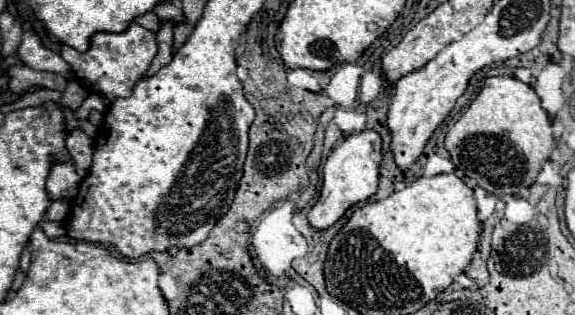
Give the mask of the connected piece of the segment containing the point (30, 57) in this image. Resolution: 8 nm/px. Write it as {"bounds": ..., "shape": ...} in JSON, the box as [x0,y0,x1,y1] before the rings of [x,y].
{"bounds":[17,23,73,79],"shape":[[[25,23],[25,35],[23,35],[23,41],[21,41],[21,47],[19,47],[17,55],[31,69],[61,73],[67,79],[71,79],[71,75],[73,75],[73,71],[71,71],[71,67],[65,59],[61,59],[57,53],[53,53],[49,49],[43,49],[39,37],[33,35],[29,23]]]}

